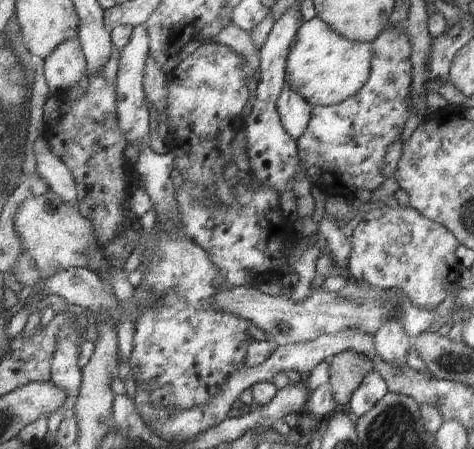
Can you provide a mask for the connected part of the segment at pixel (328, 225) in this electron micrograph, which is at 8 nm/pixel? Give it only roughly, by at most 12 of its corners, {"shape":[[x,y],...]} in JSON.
{"shape":[[332,216],[320,221],[335,272],[348,276],[352,245]]}

